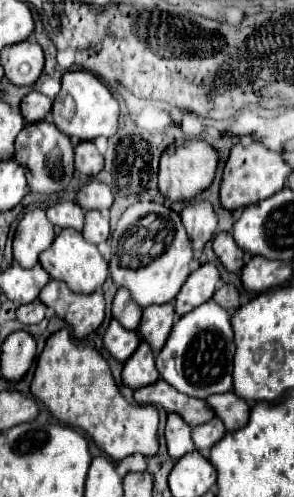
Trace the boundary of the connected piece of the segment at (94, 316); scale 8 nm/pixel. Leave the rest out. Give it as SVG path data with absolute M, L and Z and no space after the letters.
M49 281L39 299L73 327L77 339L91 335L105 319L103 293L73 293L63 281Z

